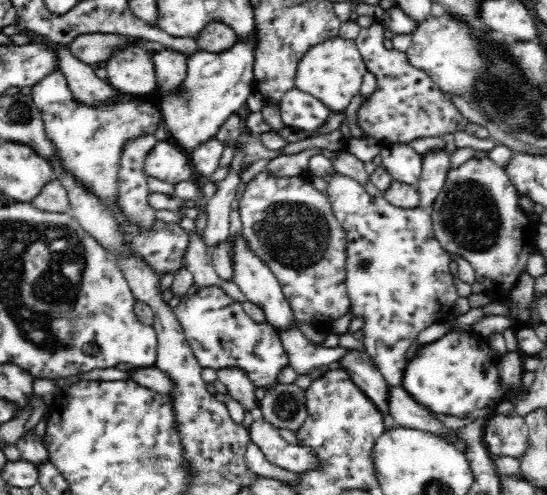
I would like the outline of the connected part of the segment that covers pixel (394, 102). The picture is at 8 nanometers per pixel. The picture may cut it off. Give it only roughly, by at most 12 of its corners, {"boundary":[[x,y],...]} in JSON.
{"boundary":[[379,27],[356,47],[378,88],[358,119],[364,136],[406,143],[468,122]]}

